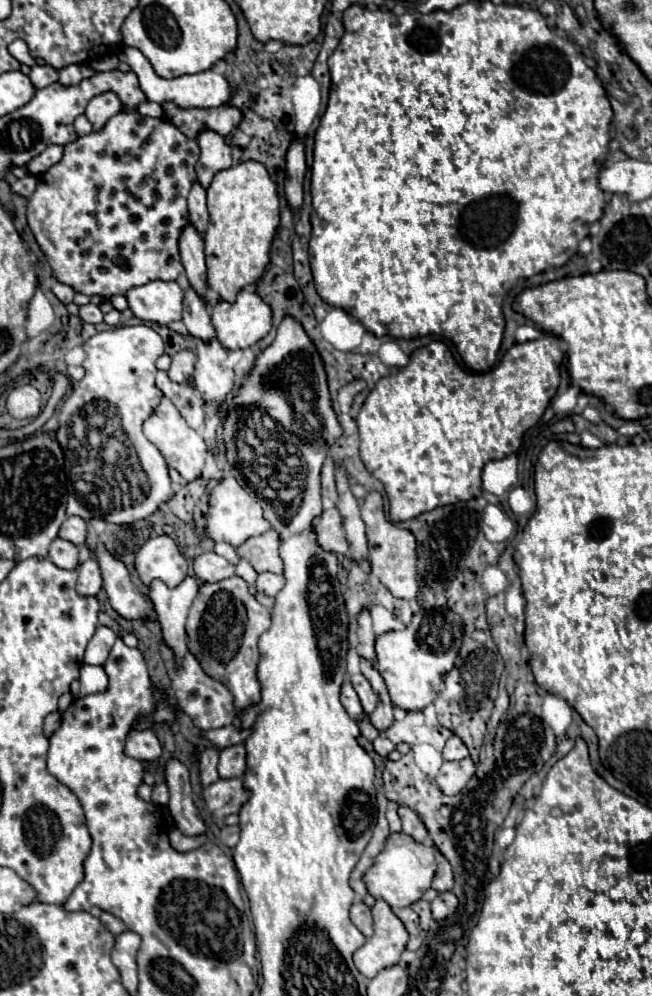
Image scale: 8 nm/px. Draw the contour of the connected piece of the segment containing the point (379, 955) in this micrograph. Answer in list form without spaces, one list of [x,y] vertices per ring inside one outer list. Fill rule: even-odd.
[[[377,901],[373,905],[373,927],[373,937],[367,939],[367,943],[353,955],[357,969],[367,979],[373,979],[385,967],[397,965],[409,939],[405,925],[385,901]]]

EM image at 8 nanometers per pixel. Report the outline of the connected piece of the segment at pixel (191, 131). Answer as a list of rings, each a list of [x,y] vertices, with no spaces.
[[[163,103],[163,109],[167,121],[171,121],[191,139],[201,129],[213,129],[223,137],[229,137],[231,129],[241,121],[241,111],[227,103],[215,109],[177,109],[173,103]]]

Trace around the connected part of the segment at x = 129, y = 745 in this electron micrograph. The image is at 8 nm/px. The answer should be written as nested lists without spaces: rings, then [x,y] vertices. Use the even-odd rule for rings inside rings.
[[[131,729],[127,743],[125,743],[125,753],[133,759],[153,763],[161,755],[161,745],[159,745],[159,741],[151,729],[145,729],[145,731],[133,731]]]

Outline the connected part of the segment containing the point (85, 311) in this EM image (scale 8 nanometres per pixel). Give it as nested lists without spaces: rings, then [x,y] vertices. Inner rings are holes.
[[[81,305],[79,307],[79,317],[85,321],[85,323],[103,323],[103,313],[97,305]]]

